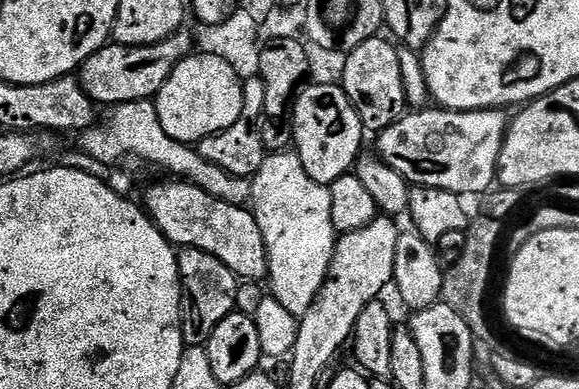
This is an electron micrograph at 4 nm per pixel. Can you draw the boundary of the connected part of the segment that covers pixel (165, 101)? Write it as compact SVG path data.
M192 52L173 68L154 104L161 116L161 128L165 128L173 140L198 144L237 124L243 114L243 82L221 56Z

